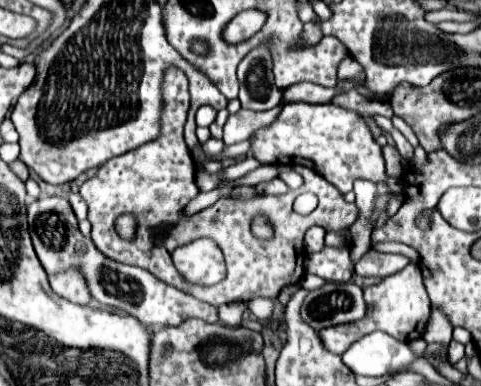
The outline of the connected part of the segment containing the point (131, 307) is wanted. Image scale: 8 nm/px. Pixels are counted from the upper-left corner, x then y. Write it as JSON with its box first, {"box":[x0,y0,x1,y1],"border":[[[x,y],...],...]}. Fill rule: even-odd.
{"box":[27,196,219,328],"border":[[[51,196],[43,200],[35,200],[27,208],[27,220],[29,220],[29,234],[35,246],[35,252],[47,272],[67,270],[69,266],[81,266],[83,272],[89,276],[89,280],[101,282],[101,284],[89,284],[91,296],[105,304],[113,306],[117,310],[123,310],[135,318],[139,318],[141,324],[147,324],[149,328],[165,328],[165,326],[179,326],[189,318],[199,318],[205,322],[219,322],[217,310],[211,304],[205,304],[191,294],[177,290],[175,286],[169,286],[161,280],[157,280],[153,274],[149,274],[143,268],[137,266],[125,266],[115,260],[107,260],[101,256],[101,252],[91,244],[89,238],[85,238],[79,232],[77,218],[71,210],[69,200]]]}

